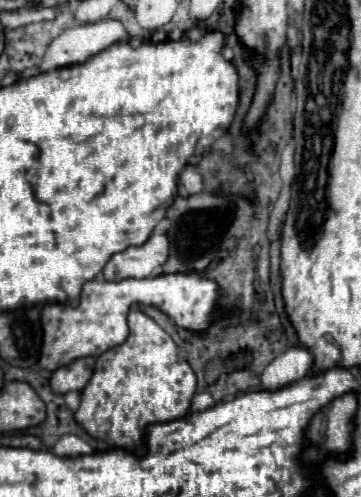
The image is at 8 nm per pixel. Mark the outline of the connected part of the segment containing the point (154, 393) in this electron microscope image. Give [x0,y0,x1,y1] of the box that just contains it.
[74,311,196,457]

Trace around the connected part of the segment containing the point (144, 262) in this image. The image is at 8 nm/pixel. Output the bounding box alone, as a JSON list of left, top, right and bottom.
[104,233,168,281]

